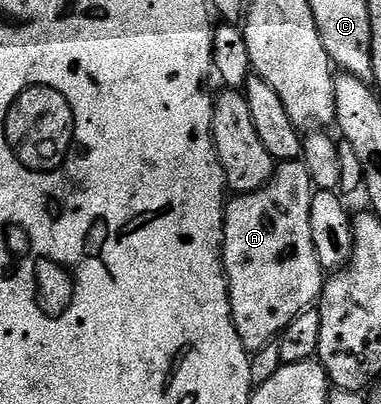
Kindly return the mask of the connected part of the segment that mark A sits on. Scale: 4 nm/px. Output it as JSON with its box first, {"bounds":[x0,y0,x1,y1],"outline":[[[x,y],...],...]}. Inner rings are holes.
{"bounds":[222,159,324,351],"outline":[[[299,159],[281,162],[275,168],[274,178],[264,187],[251,193],[239,193],[227,200],[222,228],[222,271],[228,283],[232,323],[236,327],[236,335],[240,335],[240,343],[244,343],[248,351],[275,344],[288,323],[311,308],[322,296],[324,270],[316,259],[310,219],[315,192],[306,162]]]}

